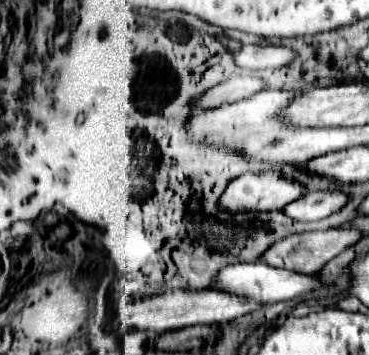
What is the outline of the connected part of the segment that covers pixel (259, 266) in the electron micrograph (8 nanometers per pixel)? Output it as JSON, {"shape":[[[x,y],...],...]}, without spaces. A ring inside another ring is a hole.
{"shape":[[[235,263],[235,265],[227,265],[213,277],[213,285],[211,285],[211,289],[225,291],[225,293],[235,295],[235,297],[251,299],[251,301],[259,303],[261,307],[273,305],[273,303],[279,303],[279,301],[287,301],[287,299],[295,299],[295,297],[305,295],[307,291],[313,291],[317,287],[321,287],[321,285],[315,279],[315,275],[291,273],[287,269],[273,269],[273,267],[265,265],[265,263]]]}

